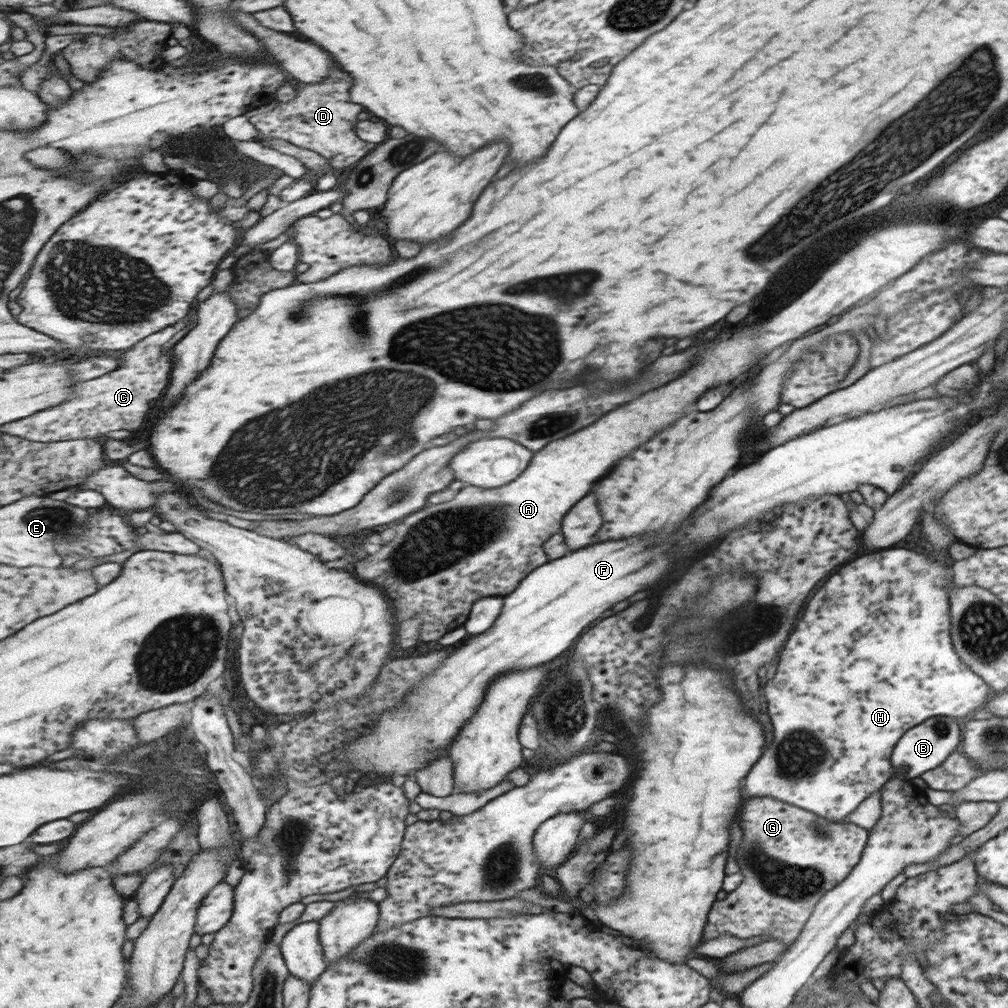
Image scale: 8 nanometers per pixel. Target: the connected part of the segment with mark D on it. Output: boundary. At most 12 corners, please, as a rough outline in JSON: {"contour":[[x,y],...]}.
{"contour":[[353,78],[297,84],[295,100],[255,110],[265,147],[287,140],[349,168],[375,144],[356,132]]}

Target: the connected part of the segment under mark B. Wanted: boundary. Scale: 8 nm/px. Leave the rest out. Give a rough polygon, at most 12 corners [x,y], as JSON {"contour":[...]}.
{"contour":[[941,716],[903,734],[895,778],[937,769],[955,750],[959,726]]}

